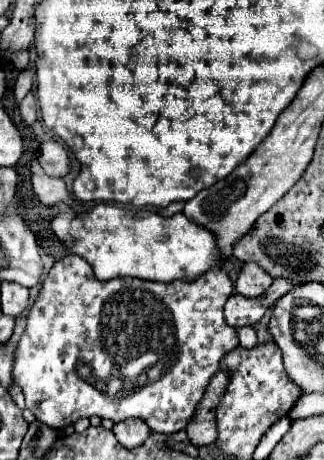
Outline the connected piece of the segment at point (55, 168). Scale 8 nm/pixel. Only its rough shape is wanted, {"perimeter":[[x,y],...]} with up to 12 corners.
{"perimeter":[[46,141],[38,161],[52,177],[70,171],[68,147],[60,141]]}

